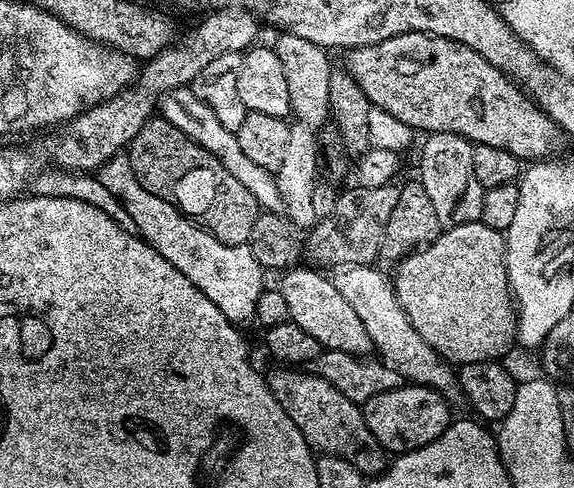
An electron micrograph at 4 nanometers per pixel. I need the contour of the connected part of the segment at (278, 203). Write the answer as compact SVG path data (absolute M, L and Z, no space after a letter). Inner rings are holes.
M178 87L175 91L161 96L160 115L176 129L180 129L180 133L184 133L189 139L196 141L196 145L200 145L205 151L212 153L215 159L219 159L224 165L224 169L228 169L228 173L232 173L232 177L236 177L236 181L240 181L240 185L244 185L244 189L248 189L248 193L252 193L256 197L262 211L285 215L286 206L274 180L275 172L260 169L260 165L253 163L244 154L244 149L240 149L237 134L224 129L224 125L220 125L220 120L214 116L212 109L208 109L208 105L204 105L204 101L200 101L200 97L196 97L190 87Z

